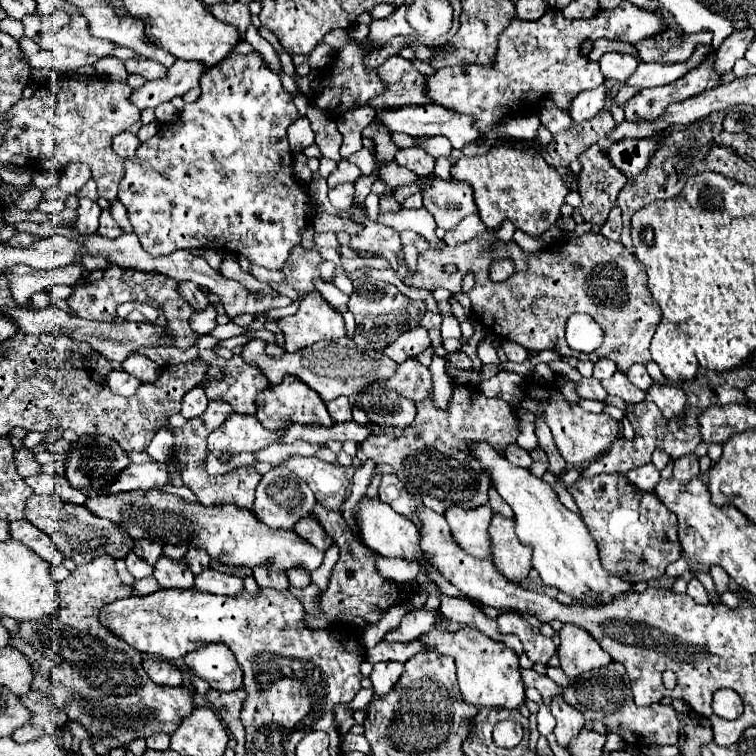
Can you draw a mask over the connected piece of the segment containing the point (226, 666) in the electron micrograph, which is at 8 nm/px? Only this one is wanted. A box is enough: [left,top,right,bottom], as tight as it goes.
[184,643,244,691]

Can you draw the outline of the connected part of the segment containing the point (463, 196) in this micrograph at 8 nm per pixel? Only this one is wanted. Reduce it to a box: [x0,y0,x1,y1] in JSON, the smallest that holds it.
[422,177,476,229]

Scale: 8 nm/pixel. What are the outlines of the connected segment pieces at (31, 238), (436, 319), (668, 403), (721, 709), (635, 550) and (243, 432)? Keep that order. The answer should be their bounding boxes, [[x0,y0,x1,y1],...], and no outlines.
[[6,231,40,247],[420,311,442,329],[648,383,686,419],[712,689,742,719],[570,475,682,581],[208,413,282,457]]

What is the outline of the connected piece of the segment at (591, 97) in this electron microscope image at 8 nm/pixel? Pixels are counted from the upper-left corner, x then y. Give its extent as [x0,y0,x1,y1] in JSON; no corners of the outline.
[568,83,608,123]

